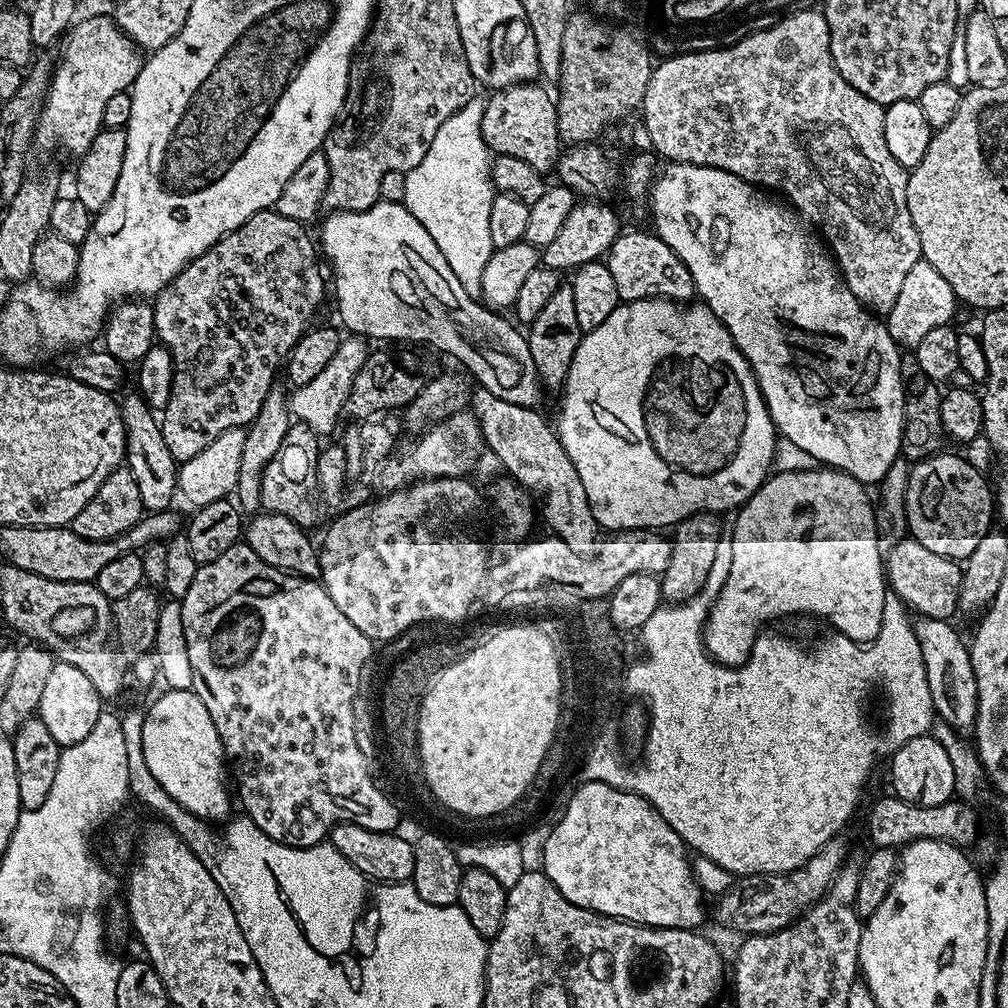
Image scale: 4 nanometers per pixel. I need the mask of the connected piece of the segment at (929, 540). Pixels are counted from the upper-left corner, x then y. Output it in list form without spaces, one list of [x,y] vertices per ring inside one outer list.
[[[947,450],[928,456],[925,460],[915,461],[911,468],[912,473],[907,473],[906,476],[906,518],[911,539],[926,546],[926,550],[934,550],[934,554],[942,554],[957,562],[967,560],[994,524],[994,492],[990,484],[988,488],[987,478],[970,461],[963,460],[960,456],[951,456]]]

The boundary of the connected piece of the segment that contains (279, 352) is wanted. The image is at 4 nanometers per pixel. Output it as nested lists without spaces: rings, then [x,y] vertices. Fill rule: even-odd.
[[[274,210],[255,212],[155,293],[152,313],[156,335],[172,355],[174,366],[170,402],[162,410],[160,429],[177,462],[202,454],[218,434],[244,428],[255,420],[266,394],[274,387],[276,367],[287,361],[289,352],[313,323],[312,315],[324,300],[324,280],[304,228],[301,221],[282,218]]]

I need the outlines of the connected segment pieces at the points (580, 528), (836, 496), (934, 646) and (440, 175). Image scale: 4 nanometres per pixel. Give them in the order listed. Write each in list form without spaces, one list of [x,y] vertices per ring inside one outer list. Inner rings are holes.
[[[477,387],[472,393],[470,401],[471,411],[480,421],[480,432],[484,435],[487,451],[500,459],[500,468],[508,471],[517,485],[526,489],[533,497],[544,503],[544,520],[548,523],[547,531],[557,536],[574,554],[591,556],[596,550],[598,541],[602,536],[602,529],[594,518],[594,510],[590,510],[590,502],[586,498],[586,489],[582,486],[582,478],[578,478],[578,470],[574,470],[574,462],[570,462],[570,454],[562,446],[555,427],[536,408],[518,406],[514,402],[506,402],[502,398],[494,398],[490,390]]]
[[[817,466],[809,472],[776,472],[769,475],[764,485],[759,488],[745,504],[741,504],[735,513],[736,525],[730,528],[733,540],[733,557],[730,558],[730,574],[722,586],[722,590],[712,601],[712,607],[708,609],[708,618],[704,621],[704,648],[708,655],[719,664],[727,664],[729,668],[739,668],[748,661],[748,655],[756,637],[761,635],[763,624],[776,620],[779,616],[792,616],[795,612],[805,612],[808,616],[825,616],[833,624],[839,635],[850,638],[854,644],[866,646],[882,630],[882,614],[886,611],[887,600],[890,600],[890,589],[884,571],[885,557],[878,546],[878,534],[876,533],[876,509],[873,501],[868,500],[869,489],[859,484],[852,476],[845,472],[835,471],[827,466]]]
[[[920,618],[914,627],[918,634],[918,646],[922,646],[922,662],[926,666],[926,682],[930,682],[930,698],[936,707],[936,715],[943,723],[948,724],[959,734],[971,733],[976,726],[976,711],[978,710],[978,682],[974,678],[972,654],[966,640],[952,629],[947,620],[938,618]]]
[[[473,98],[466,102],[434,134],[418,166],[403,177],[402,203],[434,240],[442,258],[454,272],[465,292],[480,292],[480,279],[486,262],[493,254],[490,238],[490,206],[494,185],[490,179],[490,149],[480,133],[485,101]]]

